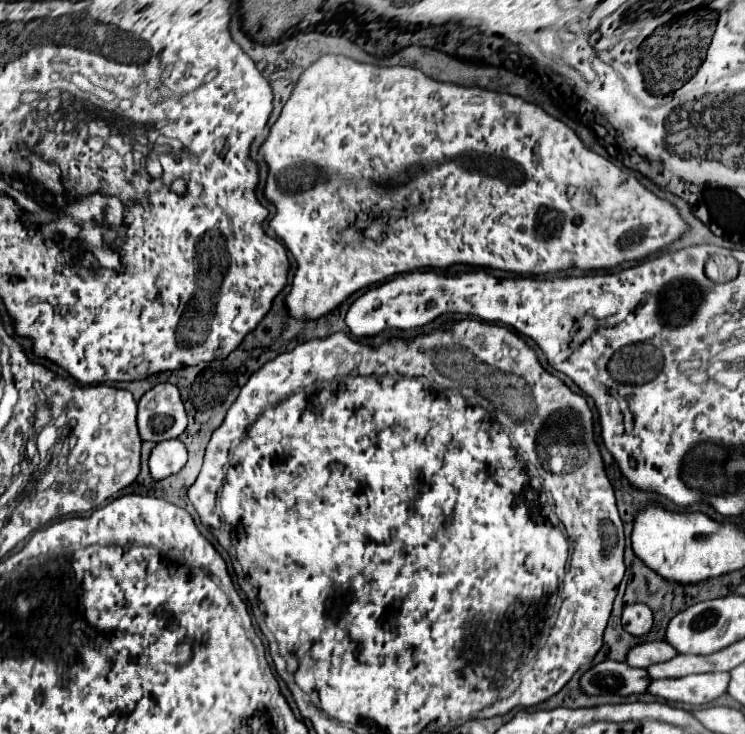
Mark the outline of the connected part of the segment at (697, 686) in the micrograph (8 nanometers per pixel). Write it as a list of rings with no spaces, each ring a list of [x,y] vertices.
[[[700,673],[680,679],[654,679],[648,693],[666,701],[682,701],[690,705],[710,703],[728,687],[728,673]]]

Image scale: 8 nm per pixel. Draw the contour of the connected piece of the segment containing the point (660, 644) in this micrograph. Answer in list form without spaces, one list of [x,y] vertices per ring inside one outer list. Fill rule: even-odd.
[[[646,641],[646,643],[640,643],[640,645],[632,647],[626,653],[626,665],[630,665],[630,667],[648,667],[652,663],[668,661],[674,655],[678,655],[676,649],[672,645],[668,645],[666,641]]]

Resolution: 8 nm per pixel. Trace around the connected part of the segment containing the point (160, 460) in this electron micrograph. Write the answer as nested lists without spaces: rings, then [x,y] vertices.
[[[178,439],[158,443],[152,449],[150,459],[148,459],[152,479],[160,481],[160,479],[166,479],[168,475],[178,473],[186,465],[186,459],[188,459],[186,447],[182,443],[178,443]]]

